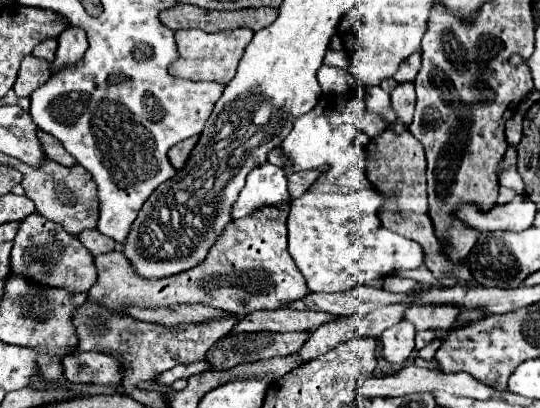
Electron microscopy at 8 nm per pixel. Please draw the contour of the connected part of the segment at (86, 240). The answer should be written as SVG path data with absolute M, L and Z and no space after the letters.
M83 230L83 232L79 234L79 240L83 242L83 246L85 246L93 256L111 252L111 250L115 250L115 246L117 246L111 238L99 234L99 230Z

